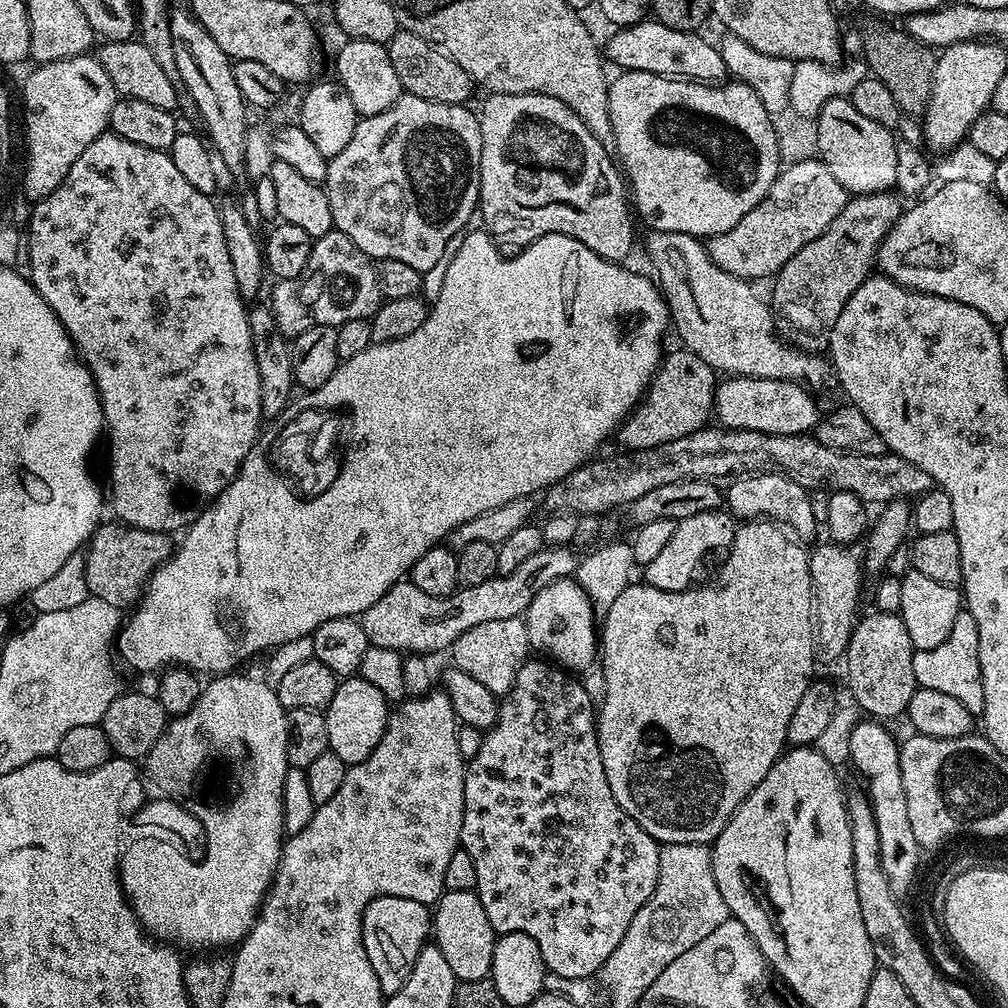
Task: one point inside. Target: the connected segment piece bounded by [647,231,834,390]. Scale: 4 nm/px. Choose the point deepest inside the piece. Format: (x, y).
(722, 319)

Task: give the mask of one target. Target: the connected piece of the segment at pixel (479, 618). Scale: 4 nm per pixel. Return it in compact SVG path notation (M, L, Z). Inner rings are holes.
M543 547L538 554L530 554L518 570L510 574L491 576L479 586L460 588L448 596L431 596L411 582L390 586L374 606L359 617L371 646L382 646L401 654L447 653L459 636L470 626L481 622L499 622L502 618L523 617L524 611L534 602L534 594L550 582L571 577L575 573L578 556L571 547Z

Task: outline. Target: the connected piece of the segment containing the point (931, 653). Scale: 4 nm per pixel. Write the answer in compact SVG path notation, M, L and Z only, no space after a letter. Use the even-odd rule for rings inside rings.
M962 610L950 626L946 642L934 646L934 650L914 651L914 678L917 685L942 694L950 694L957 702L962 702L966 710L973 714L984 711L984 691L982 690L982 670L978 662L978 625L968 611Z

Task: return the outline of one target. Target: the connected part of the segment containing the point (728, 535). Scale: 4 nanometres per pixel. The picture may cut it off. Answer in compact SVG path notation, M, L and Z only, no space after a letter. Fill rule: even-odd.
M715 508L702 514L693 514L691 518L676 521L674 535L666 547L648 564L643 565L643 583L667 592L682 592L693 583L692 575L696 567L703 562L704 556L711 554L715 548L727 550L732 547L732 539L738 524L731 512Z

